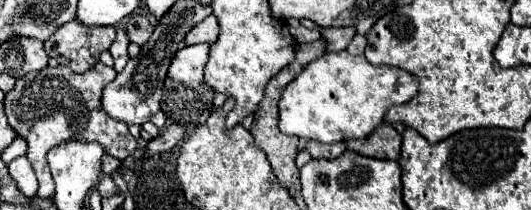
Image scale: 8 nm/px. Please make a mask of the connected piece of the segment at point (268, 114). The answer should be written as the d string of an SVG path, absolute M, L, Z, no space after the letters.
M321 38L321 40L317 40L317 42L309 42L309 44L299 44L297 50L295 50L295 60L293 60L289 66L285 66L275 78L271 78L271 82L267 84L265 96L263 96L263 100L259 102L259 108L257 108L257 112L255 112L255 122L251 124L251 134L253 134L253 138L255 138L255 144L261 146L261 150L265 150L267 160L269 160L271 166L273 166L273 174L281 180L281 184L283 184L285 188L291 188L291 186L299 180L299 168L295 166L295 156L297 156L299 138L281 134L281 130L279 130L279 126L277 126L277 124L279 124L279 106L277 106L277 104L279 104L279 100L281 100L281 94L283 94L285 86L287 86L289 82L293 82L293 80L297 78L297 74L299 74L311 60L323 56L325 52L327 52L327 40L325 40L325 38Z

